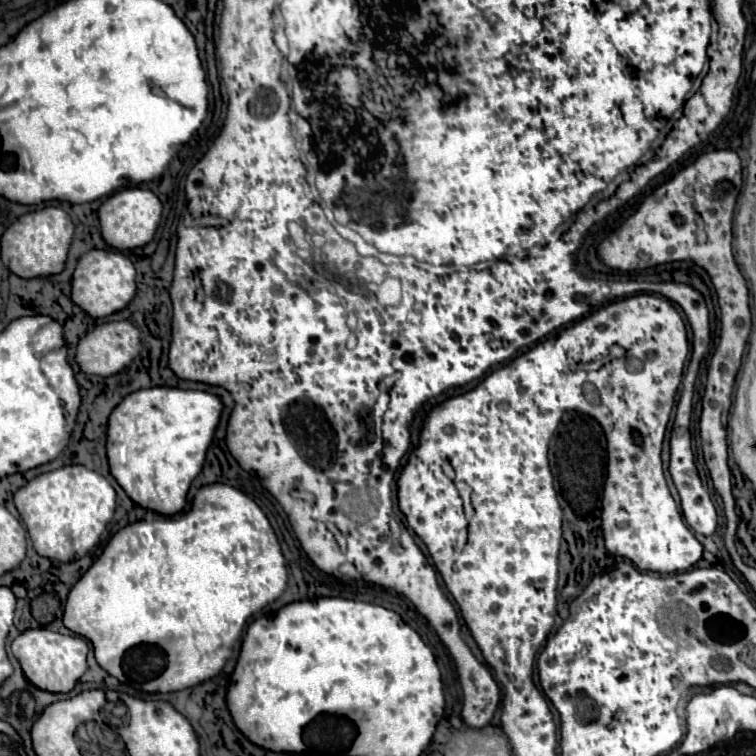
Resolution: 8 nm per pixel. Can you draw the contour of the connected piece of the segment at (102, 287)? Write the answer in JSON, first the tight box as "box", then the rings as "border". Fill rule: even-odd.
{"box":[71,250,135,318],"border":[[[113,250],[85,252],[71,278],[71,300],[81,306],[89,316],[103,318],[123,310],[135,296],[135,268],[127,256]]]}

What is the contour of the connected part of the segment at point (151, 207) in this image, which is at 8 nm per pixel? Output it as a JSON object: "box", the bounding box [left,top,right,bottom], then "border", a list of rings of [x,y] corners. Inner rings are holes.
{"box":[97,188,163,250],"border":[[[127,188],[127,190],[115,192],[99,206],[99,212],[97,212],[101,222],[101,236],[111,248],[117,248],[117,250],[133,250],[133,248],[145,246],[153,238],[159,226],[161,212],[163,212],[163,206],[151,190]]]}

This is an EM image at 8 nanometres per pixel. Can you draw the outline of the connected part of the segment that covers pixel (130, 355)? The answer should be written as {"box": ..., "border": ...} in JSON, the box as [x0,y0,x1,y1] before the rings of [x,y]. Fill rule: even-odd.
{"box":[75,320,139,376],"border":[[[119,320],[119,322],[107,322],[103,326],[93,328],[93,338],[91,332],[79,338],[77,344],[77,354],[75,362],[85,374],[97,374],[97,376],[111,376],[119,370],[123,370],[137,354],[139,354],[139,332],[129,320]]]}

